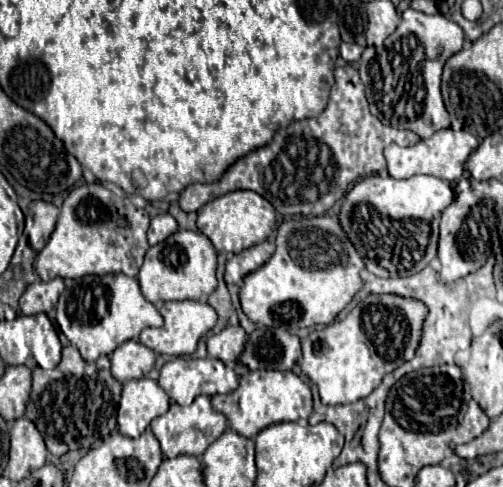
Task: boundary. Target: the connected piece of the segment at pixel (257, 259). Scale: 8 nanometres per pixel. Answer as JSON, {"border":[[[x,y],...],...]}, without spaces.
{"border":[[[264,240],[240,254],[228,254],[228,262],[226,262],[226,282],[228,284],[240,284],[242,278],[254,270],[258,270],[264,262],[270,260],[270,256],[274,254],[274,242]]]}

